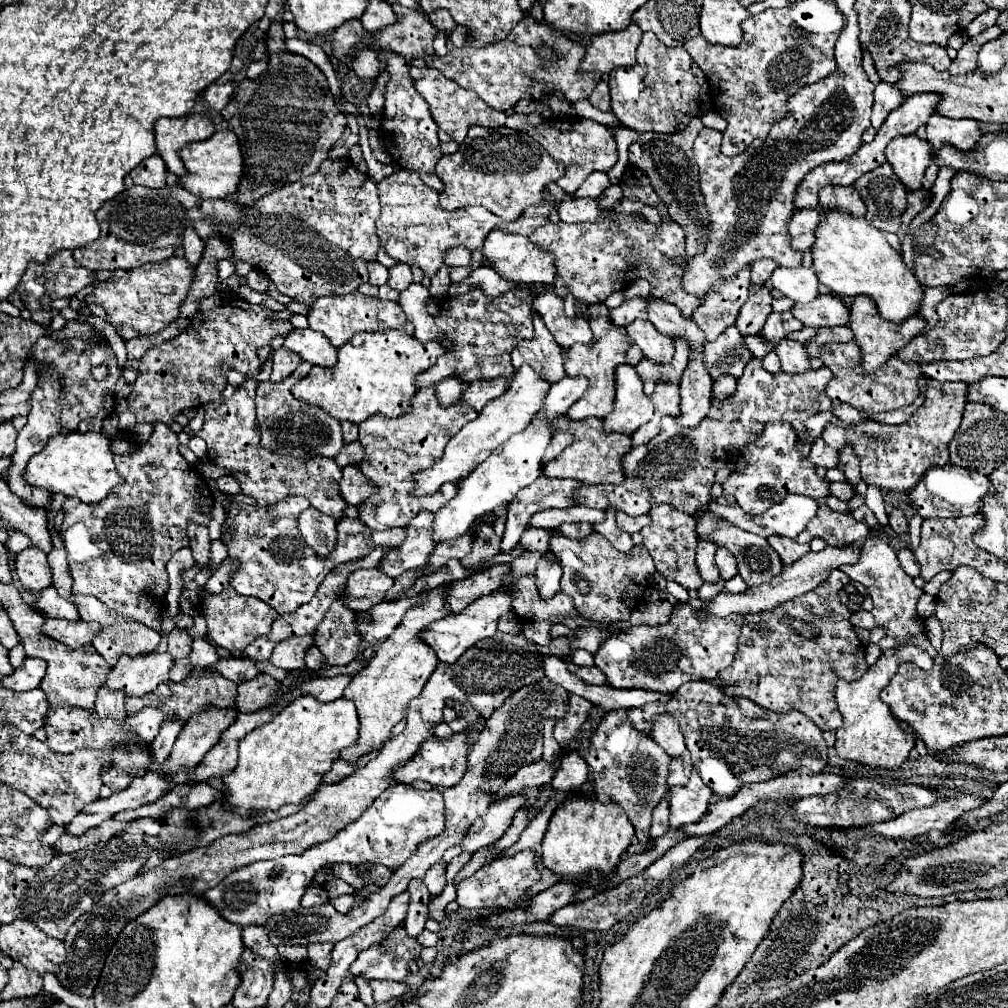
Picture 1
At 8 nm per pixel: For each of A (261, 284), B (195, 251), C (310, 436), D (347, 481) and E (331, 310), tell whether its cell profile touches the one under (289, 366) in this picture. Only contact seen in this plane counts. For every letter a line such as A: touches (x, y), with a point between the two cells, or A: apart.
A: apart
B: apart
C: touches (284, 379)
D: apart
E: apart

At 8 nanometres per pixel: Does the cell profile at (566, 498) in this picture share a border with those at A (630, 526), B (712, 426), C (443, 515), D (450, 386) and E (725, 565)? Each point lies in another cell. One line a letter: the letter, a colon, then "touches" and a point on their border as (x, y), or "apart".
A: apart
B: touches (575, 493)
C: touches (522, 488)
D: apart
E: apart

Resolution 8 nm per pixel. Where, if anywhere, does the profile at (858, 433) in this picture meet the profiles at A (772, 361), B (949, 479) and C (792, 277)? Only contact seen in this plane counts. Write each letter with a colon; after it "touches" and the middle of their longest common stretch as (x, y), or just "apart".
A: apart
B: touches (924, 475)
C: apart

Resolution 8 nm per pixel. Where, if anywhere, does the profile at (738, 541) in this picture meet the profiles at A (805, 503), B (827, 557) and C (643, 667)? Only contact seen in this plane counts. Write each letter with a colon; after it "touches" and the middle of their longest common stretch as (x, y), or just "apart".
A: touches (738, 527)
B: touches (770, 581)
C: apart

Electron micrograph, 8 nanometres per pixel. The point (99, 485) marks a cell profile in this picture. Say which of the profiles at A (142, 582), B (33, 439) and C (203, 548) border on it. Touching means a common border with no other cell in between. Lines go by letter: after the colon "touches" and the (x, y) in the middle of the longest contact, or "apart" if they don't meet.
A: touches (109, 492)
B: touches (28, 461)
C: apart

